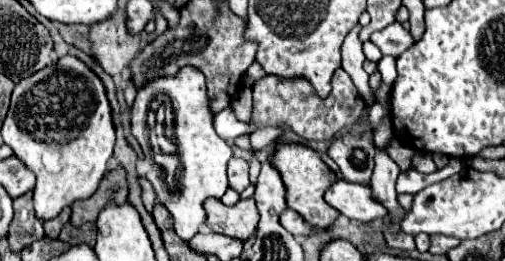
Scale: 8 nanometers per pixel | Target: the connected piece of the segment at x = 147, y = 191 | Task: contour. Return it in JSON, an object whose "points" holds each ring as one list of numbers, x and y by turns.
{"points":[[139,177,139,185,141,185,141,199,143,199,143,205,149,213,153,213,153,205,155,205,155,195,153,195,153,185,145,179,145,177]]}

